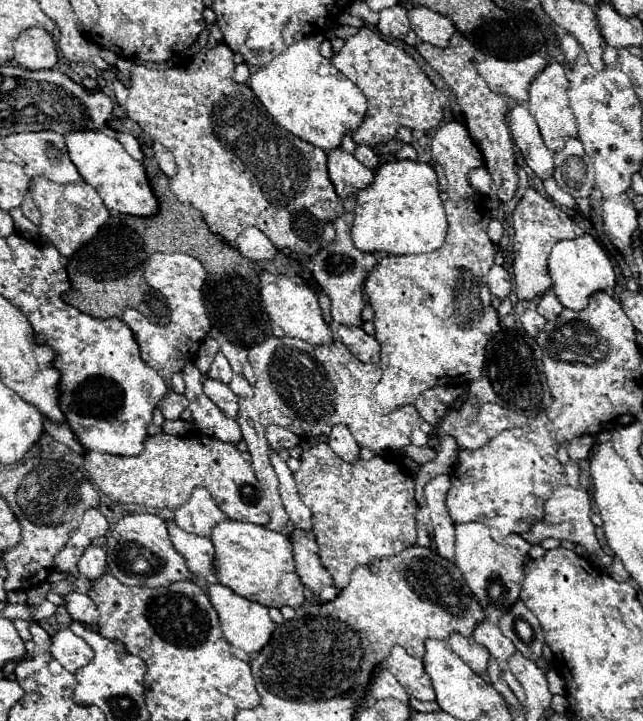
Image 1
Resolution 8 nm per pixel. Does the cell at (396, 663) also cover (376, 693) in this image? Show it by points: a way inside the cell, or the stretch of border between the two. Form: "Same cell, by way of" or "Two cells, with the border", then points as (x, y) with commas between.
Two cells, with the border (382, 666), (391, 671), (410, 698)

